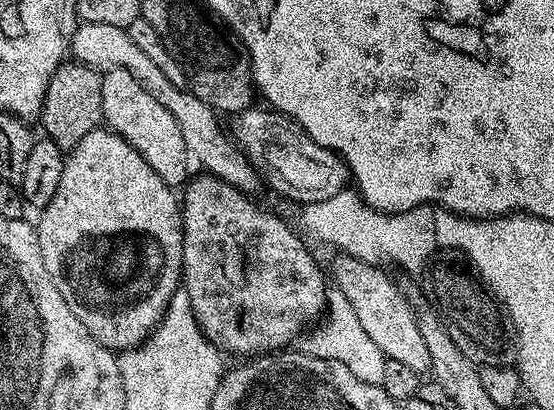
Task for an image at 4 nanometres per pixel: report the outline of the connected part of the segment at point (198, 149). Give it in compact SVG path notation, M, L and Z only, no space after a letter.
M81 22L77 31L73 33L71 54L82 66L89 66L93 70L104 72L123 69L131 72L135 80L139 80L147 88L147 92L151 92L151 96L155 96L155 100L159 100L159 104L163 104L163 108L167 108L167 112L175 116L175 124L179 124L179 132L183 132L183 144L187 144L190 159L196 165L198 162L204 173L212 174L214 178L221 178L250 196L256 195L257 189L262 189L263 183L257 169L237 149L230 135L226 131L225 134L221 131L222 119L218 111L203 104L203 100L190 94L188 89L171 84L171 80L167 80L167 76L159 72L159 67L137 47L135 40L131 40L128 29L115 28L115 24Z

